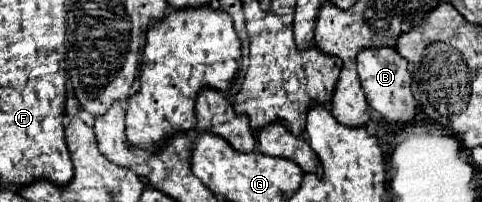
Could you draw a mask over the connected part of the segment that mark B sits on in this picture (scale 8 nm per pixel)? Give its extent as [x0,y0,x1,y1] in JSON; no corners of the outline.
[357,48,415,124]

